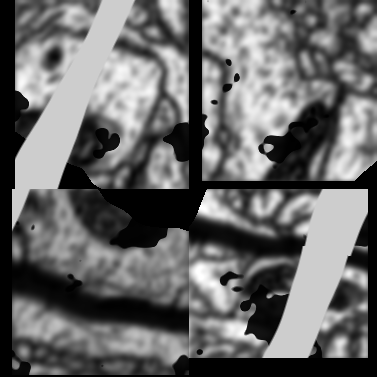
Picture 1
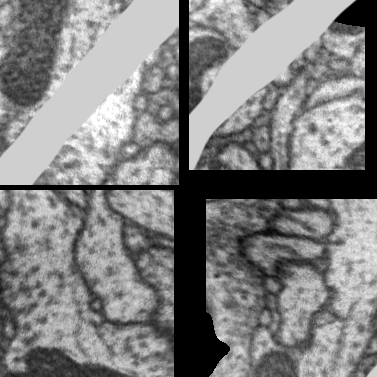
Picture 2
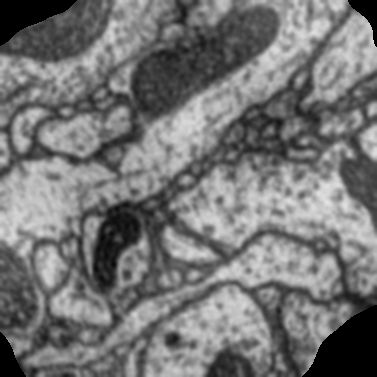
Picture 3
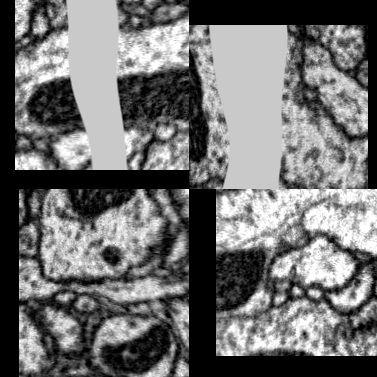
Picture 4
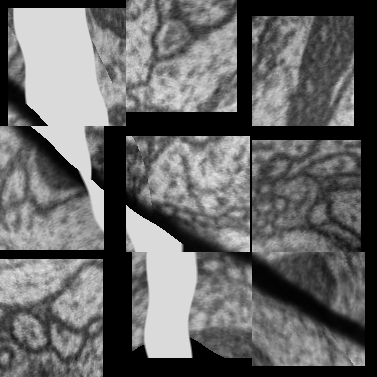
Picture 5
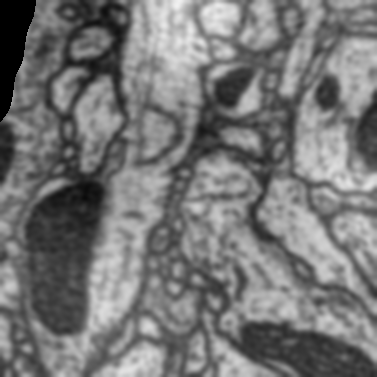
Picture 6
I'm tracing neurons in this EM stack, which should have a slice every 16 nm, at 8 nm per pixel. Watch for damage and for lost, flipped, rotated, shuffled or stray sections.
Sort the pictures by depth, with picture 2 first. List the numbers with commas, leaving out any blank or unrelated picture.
2, 3, 1, 4, 5, 6

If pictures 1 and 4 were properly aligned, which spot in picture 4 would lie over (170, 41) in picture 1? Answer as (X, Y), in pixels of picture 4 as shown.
(48, 299)

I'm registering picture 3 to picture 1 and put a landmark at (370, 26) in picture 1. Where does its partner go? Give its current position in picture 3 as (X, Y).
(318, 82)

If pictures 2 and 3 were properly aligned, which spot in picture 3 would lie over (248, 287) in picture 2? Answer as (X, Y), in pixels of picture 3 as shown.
(68, 94)

